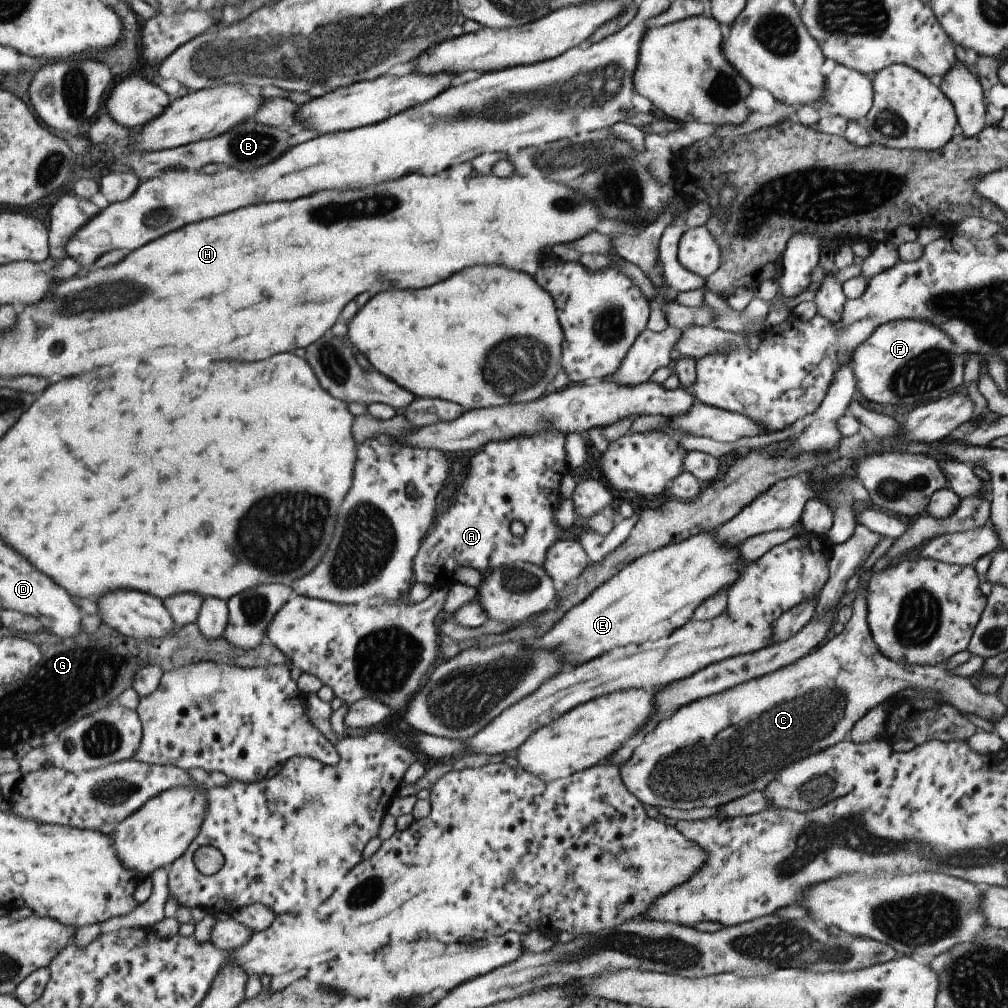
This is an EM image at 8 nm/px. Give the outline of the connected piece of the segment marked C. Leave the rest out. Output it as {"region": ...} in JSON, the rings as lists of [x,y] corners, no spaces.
{"region":[[[869,570],[868,571],[858,571],[859,586],[857,588],[857,593],[852,601],[852,608],[850,611],[850,617],[847,623],[844,624],[843,630],[839,634],[832,636],[829,635],[828,639],[823,646],[813,650],[810,654],[806,654],[801,658],[798,658],[794,663],[788,664],[787,666],[778,668],[776,671],[770,672],[766,675],[761,675],[760,677],[753,678],[749,682],[743,682],[739,686],[733,686],[729,690],[723,690],[719,692],[717,696],[707,696],[707,698],[701,698],[701,700],[695,700],[691,704],[685,704],[681,706],[671,718],[665,718],[661,722],[657,722],[653,726],[653,730],[647,728],[645,736],[643,736],[643,741],[639,746],[633,748],[631,756],[620,764],[620,769],[618,770],[618,775],[620,776],[623,786],[641,803],[649,804],[649,806],[661,807],[668,806],[669,808],[678,808],[679,810],[693,810],[693,808],[713,808],[713,806],[719,806],[733,800],[734,798],[740,797],[741,795],[746,795],[747,793],[757,791],[758,793],[763,790],[764,786],[767,786],[769,782],[773,780],[773,777],[784,769],[785,766],[791,764],[791,762],[797,762],[797,759],[805,758],[809,754],[814,752],[825,750],[831,748],[834,744],[837,744],[840,740],[848,738],[848,734],[852,729],[852,726],[865,714],[869,712],[873,706],[887,701],[888,699],[894,698],[896,692],[903,690],[903,688],[921,688],[921,690],[937,690],[941,696],[939,701],[943,703],[949,703],[955,707],[961,714],[971,713],[975,715],[978,719],[979,726],[986,726],[984,721],[990,722],[991,719],[998,719],[1001,715],[1004,715],[1005,705],[997,698],[996,695],[986,695],[977,692],[972,686],[969,680],[965,677],[949,676],[946,673],[947,669],[939,665],[933,666],[917,666],[917,665],[902,665],[885,658],[875,646],[872,641],[865,617],[866,617],[866,602],[865,592],[867,592],[867,582],[869,580]]]}

